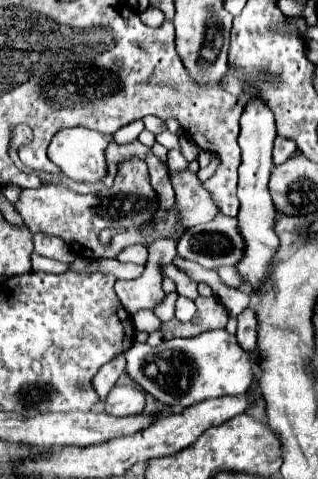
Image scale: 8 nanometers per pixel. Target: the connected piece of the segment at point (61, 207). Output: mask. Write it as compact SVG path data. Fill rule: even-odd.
M128 159L128 161L124 161L124 163L118 165L118 173L116 173L114 185L110 189L104 189L100 193L82 195L82 193L72 191L64 183L44 183L40 189L26 189L26 191L22 191L20 193L20 201L16 203L16 211L22 215L24 225L32 233L42 231L42 233L56 235L56 237L64 239L78 257L82 257L82 259L102 259L102 257L104 259L112 259L120 251L124 251L126 247L114 245L114 239L112 239L112 245L110 247L102 247L98 243L98 233L104 227L124 227L124 231L138 231L140 233L140 227L152 223L154 217L156 217L156 213L160 211L160 199L156 199L156 191L150 185L146 163L142 159Z

